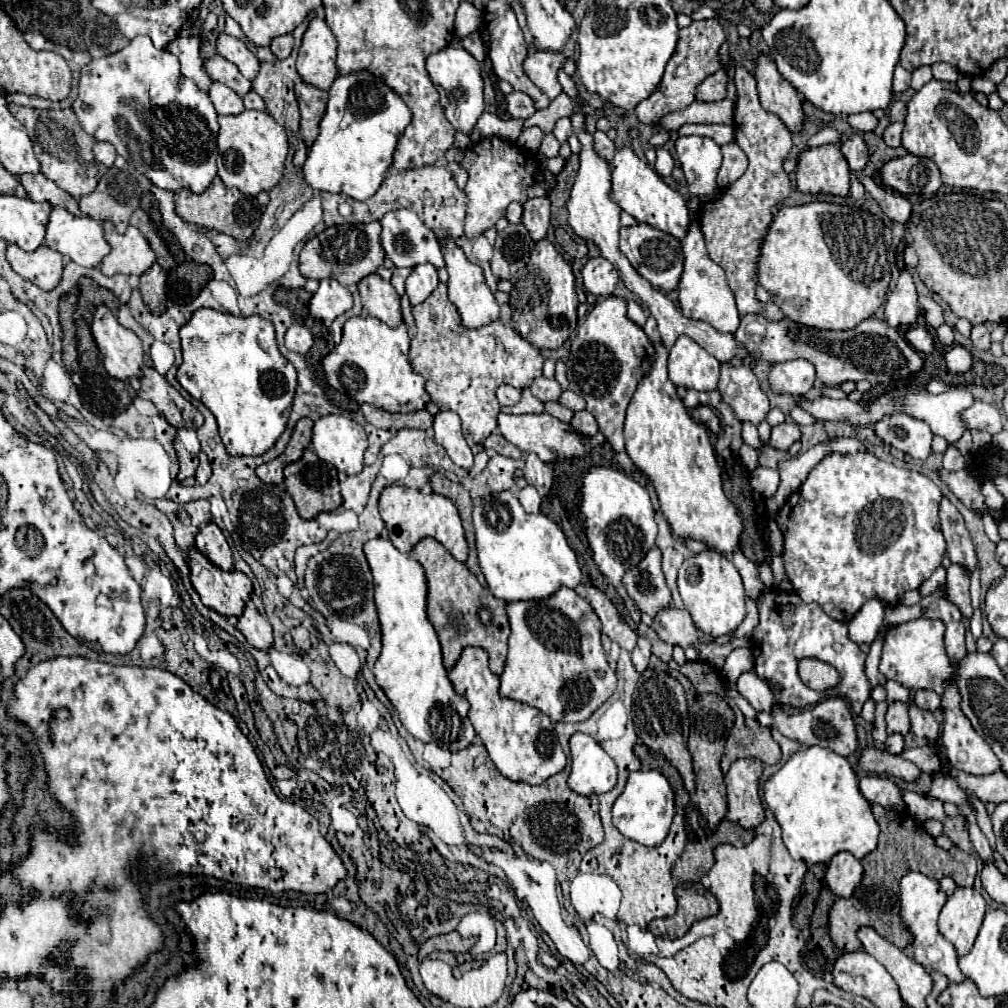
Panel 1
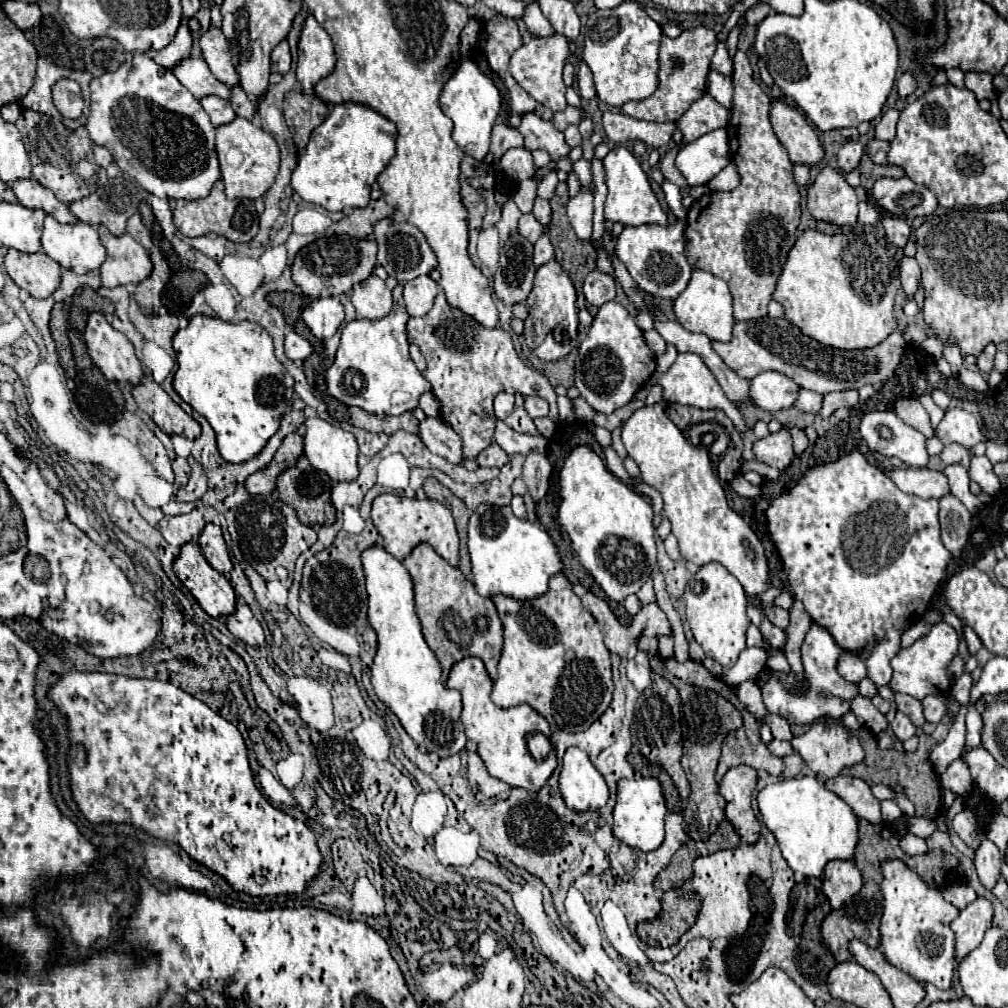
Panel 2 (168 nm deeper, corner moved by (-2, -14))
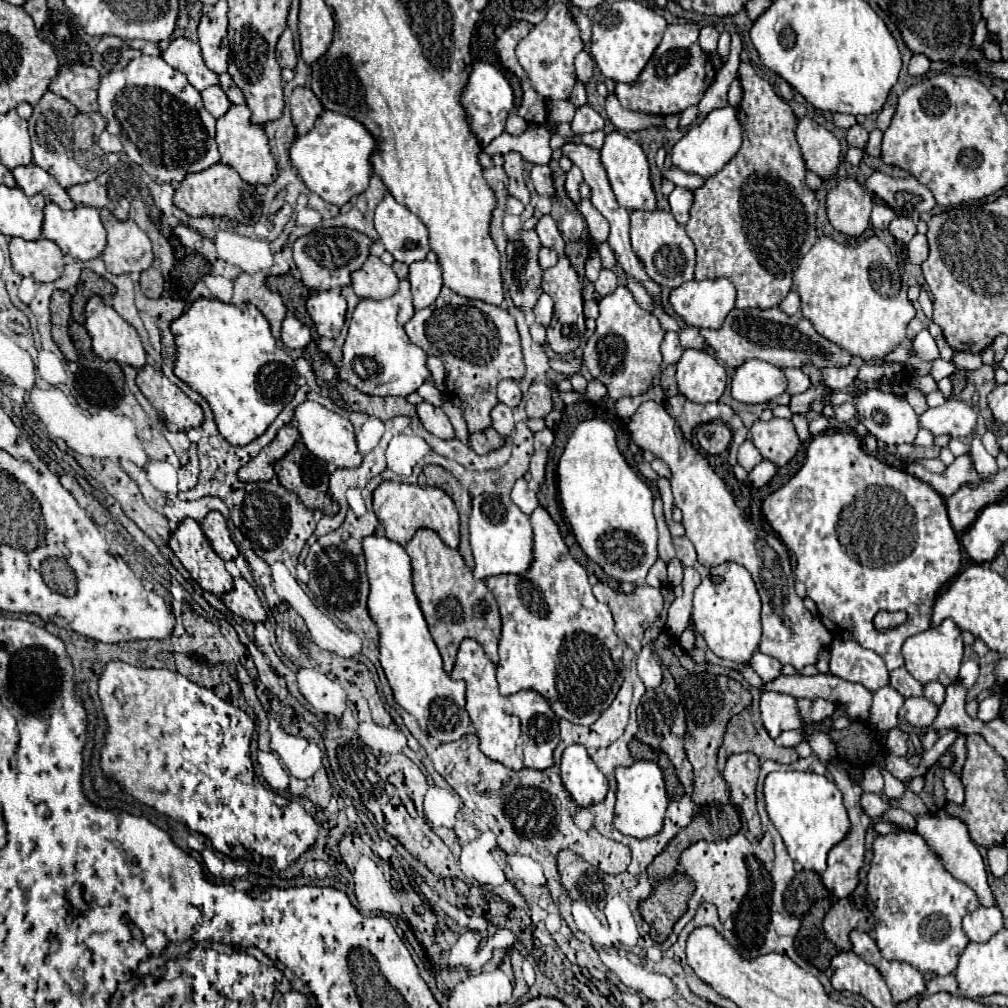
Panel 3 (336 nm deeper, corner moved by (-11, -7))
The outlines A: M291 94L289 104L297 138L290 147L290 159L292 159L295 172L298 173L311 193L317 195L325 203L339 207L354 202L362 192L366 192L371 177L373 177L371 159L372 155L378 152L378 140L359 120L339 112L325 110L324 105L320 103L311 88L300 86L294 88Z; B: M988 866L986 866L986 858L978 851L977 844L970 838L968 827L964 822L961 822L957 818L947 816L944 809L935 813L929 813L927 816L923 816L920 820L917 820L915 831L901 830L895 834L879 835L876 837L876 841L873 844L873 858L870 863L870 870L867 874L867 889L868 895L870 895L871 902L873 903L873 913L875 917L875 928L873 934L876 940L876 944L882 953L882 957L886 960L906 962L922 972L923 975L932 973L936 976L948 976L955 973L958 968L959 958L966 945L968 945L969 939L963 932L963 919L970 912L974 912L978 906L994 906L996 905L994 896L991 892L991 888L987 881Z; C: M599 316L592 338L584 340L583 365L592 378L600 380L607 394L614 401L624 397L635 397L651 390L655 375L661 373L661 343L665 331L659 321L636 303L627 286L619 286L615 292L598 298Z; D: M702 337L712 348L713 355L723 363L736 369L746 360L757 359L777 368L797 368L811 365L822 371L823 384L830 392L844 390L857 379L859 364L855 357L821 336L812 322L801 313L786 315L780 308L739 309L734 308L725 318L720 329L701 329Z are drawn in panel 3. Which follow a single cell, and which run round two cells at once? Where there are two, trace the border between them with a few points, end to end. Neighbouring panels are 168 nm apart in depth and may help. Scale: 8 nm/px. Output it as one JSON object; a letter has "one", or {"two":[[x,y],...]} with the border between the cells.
{"A":{"two":[[325,111],[315,120],[313,126],[306,133],[297,136]]},"B":{"two":[[915,830],[940,860],[943,867],[956,878],[963,881],[976,894],[981,904]]},"C":"one","D":{"two":[[856,362],[840,367],[825,367],[822,371]]}}

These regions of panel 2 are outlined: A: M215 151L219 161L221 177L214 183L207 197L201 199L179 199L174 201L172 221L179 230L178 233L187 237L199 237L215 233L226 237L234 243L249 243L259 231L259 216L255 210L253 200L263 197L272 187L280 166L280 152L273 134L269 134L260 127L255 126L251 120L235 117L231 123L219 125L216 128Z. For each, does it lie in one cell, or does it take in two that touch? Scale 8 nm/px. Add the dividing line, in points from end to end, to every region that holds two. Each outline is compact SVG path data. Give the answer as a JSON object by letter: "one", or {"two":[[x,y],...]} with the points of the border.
{"A":{"two":[[220,177],[224,193],[229,198],[243,197],[252,200]]}}

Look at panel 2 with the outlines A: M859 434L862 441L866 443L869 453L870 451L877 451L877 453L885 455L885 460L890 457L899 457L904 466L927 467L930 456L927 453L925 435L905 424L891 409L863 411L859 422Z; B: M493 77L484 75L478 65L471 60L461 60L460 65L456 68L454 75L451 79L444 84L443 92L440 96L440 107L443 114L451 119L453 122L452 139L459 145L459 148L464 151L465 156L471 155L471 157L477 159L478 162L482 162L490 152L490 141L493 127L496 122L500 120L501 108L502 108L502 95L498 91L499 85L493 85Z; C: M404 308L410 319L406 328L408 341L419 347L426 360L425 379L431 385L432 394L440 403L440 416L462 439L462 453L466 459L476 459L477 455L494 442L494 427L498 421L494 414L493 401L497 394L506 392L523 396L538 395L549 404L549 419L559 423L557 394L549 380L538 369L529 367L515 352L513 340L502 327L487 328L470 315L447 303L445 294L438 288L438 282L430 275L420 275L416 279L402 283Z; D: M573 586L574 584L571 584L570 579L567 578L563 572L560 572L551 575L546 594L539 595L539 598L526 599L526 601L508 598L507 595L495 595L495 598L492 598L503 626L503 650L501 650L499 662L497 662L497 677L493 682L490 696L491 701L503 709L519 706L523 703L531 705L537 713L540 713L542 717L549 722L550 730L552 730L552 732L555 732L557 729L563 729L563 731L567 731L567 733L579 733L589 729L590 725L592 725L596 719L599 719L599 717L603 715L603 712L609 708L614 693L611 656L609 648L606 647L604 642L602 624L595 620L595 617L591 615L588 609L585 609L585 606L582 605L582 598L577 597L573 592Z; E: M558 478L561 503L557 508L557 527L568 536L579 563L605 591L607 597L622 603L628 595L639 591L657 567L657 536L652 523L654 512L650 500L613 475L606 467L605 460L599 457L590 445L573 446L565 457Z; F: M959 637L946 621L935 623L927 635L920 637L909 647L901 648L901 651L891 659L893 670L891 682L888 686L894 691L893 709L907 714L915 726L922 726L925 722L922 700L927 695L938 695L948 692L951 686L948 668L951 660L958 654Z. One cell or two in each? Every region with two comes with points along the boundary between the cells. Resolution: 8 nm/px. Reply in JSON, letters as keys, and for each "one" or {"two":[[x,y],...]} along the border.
{"A":"one","B":"one","C":{"two":[[439,289],[434,296],[430,309],[421,316],[412,316],[410,318]]},"D":"one","E":"one","F":{"two":[[894,692],[910,694],[921,700]]}}

